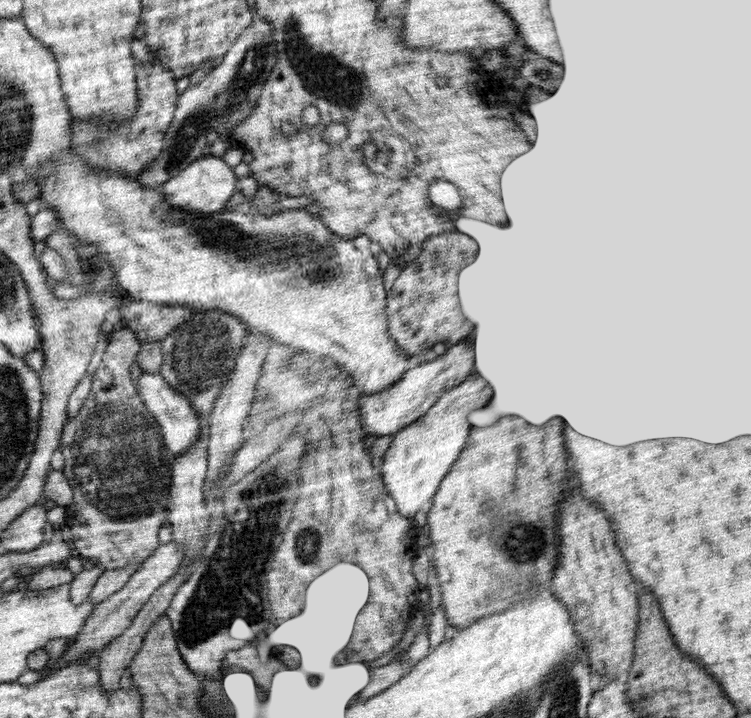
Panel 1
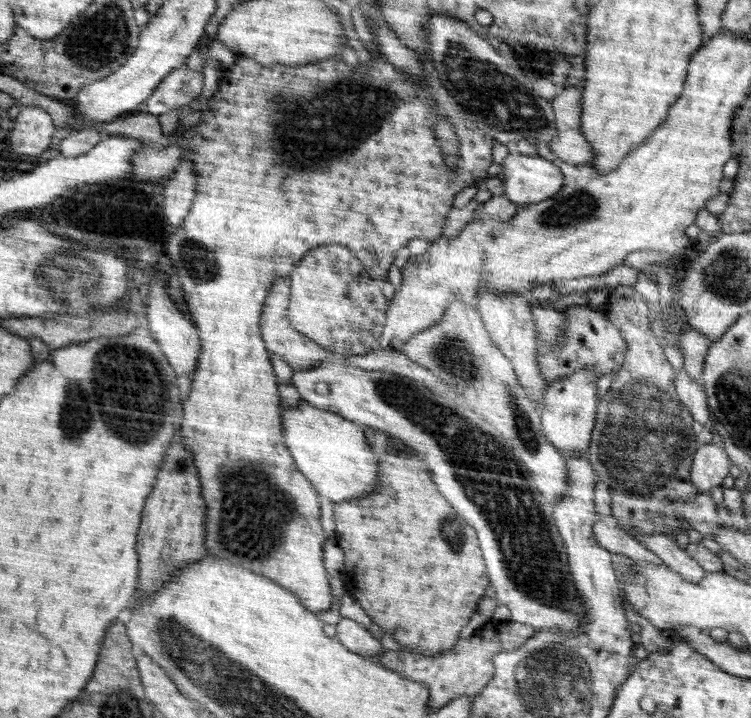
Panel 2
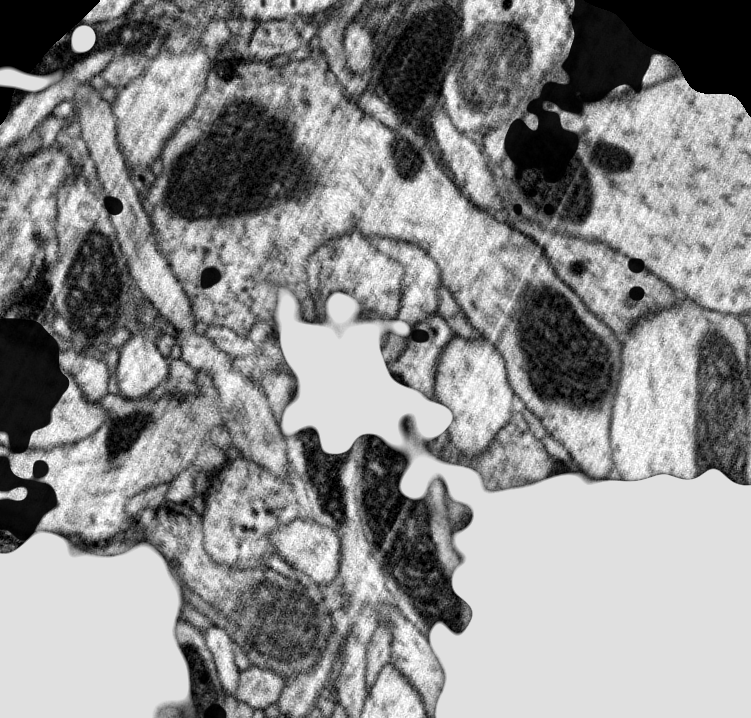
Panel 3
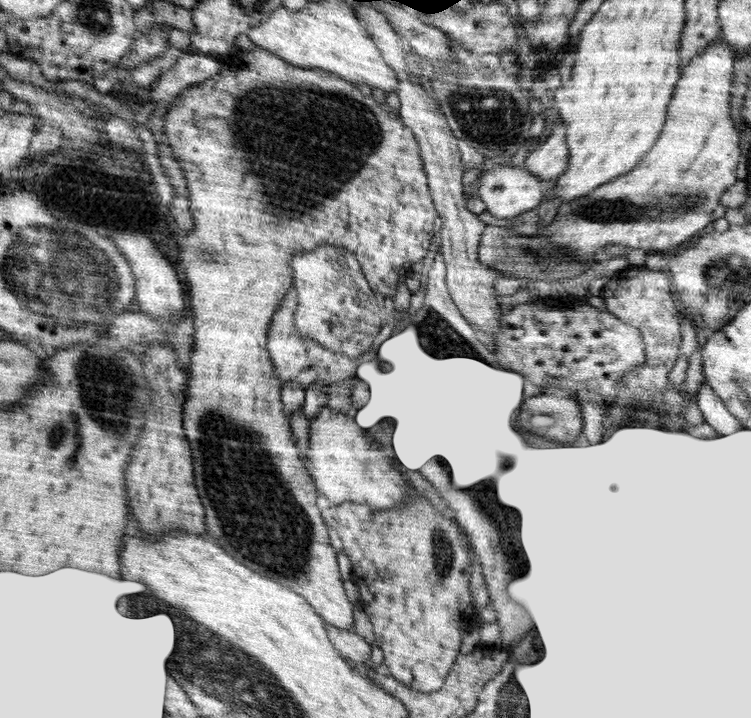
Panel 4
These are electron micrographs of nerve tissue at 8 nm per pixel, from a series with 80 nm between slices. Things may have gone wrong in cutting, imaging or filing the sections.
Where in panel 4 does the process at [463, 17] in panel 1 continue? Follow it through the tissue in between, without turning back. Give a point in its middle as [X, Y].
[330, 37]

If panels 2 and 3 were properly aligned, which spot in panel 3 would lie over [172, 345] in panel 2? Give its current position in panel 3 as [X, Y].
[487, 189]

